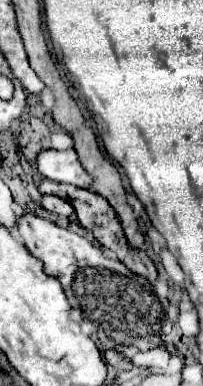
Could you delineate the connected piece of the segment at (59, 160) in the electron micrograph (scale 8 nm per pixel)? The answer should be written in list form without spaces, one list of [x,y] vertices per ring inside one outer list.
[[[42,151],[38,155],[38,171],[50,181],[72,183],[84,189],[92,185],[92,177],[80,165],[76,151]]]

